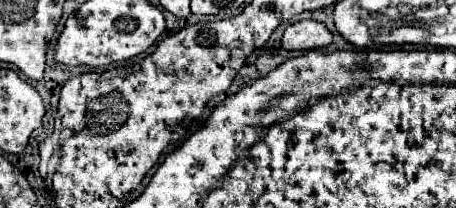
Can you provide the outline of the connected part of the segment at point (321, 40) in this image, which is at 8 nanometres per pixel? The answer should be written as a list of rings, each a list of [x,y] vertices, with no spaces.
[[[299,20],[285,28],[281,44],[285,50],[317,50],[329,46],[333,34],[323,22]]]

